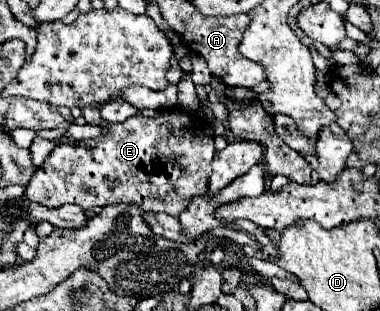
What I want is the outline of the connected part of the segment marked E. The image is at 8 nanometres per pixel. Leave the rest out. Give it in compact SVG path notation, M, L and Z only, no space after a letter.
M166 108L156 118L134 116L120 124L102 122L100 126L108 126L110 132L102 138L84 140L78 146L58 146L48 160L36 170L30 186L26 188L26 198L30 202L38 202L42 206L64 206L64 204L78 204L84 210L108 204L138 204L146 212L166 212L170 216L178 216L186 210L186 202L194 194L204 194L214 150L214 132L208 122L202 122L194 114L184 114L180 108Z

